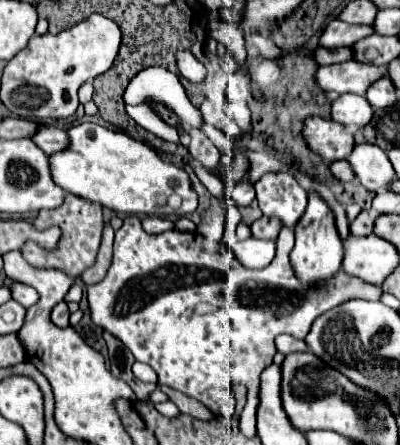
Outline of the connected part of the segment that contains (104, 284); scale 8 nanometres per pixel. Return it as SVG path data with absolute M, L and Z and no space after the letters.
M129 215L125 217L123 221L123 227L119 231L115 231L115 245L113 245L113 263L107 271L107 277L97 283L97 285L89 285L87 287L87 295L89 295L89 309L91 309L91 319L97 327L101 329L107 329L109 333L113 333L117 339L121 339L129 349L137 361L143 361L147 365L151 365L157 375L159 375L159 385L167 385L171 389L177 389L197 401L201 401L205 407L209 407L209 411L213 411L215 415L221 415L223 419L233 419L235 417L235 395L233 395L233 383L243 383L249 391L249 395L255 395L255 405L257 405L257 395L259 395L259 377L263 373L265 367L269 367L273 363L273 355L277 353L275 349L275 337L281 335L281 333L287 333L287 335L293 335L293 337L305 337L311 329L311 323L323 315L325 311L349 301L349 299L367 299L367 301L379 301L381 299L381 293L375 285L371 283L365 283L363 279L357 279L353 275L345 275L345 271L339 271L333 279L321 279L321 283L315 283L315 285L309 285L309 287L303 287L301 279L297 279L293 267L289 265L289 251L292 250L295 243L294 233L289 227L283 227L279 237L277 237L277 255L275 259L265 267L265 269L247 269L243 267L241 263L237 263L237 257L233 255L231 249L223 247L223 251L219 249L211 249L205 245L205 237L203 235L195 235L195 233L185 233L185 231L165 231L165 233L159 233L159 235L147 235L143 229L141 229L141 219L137 215Z

